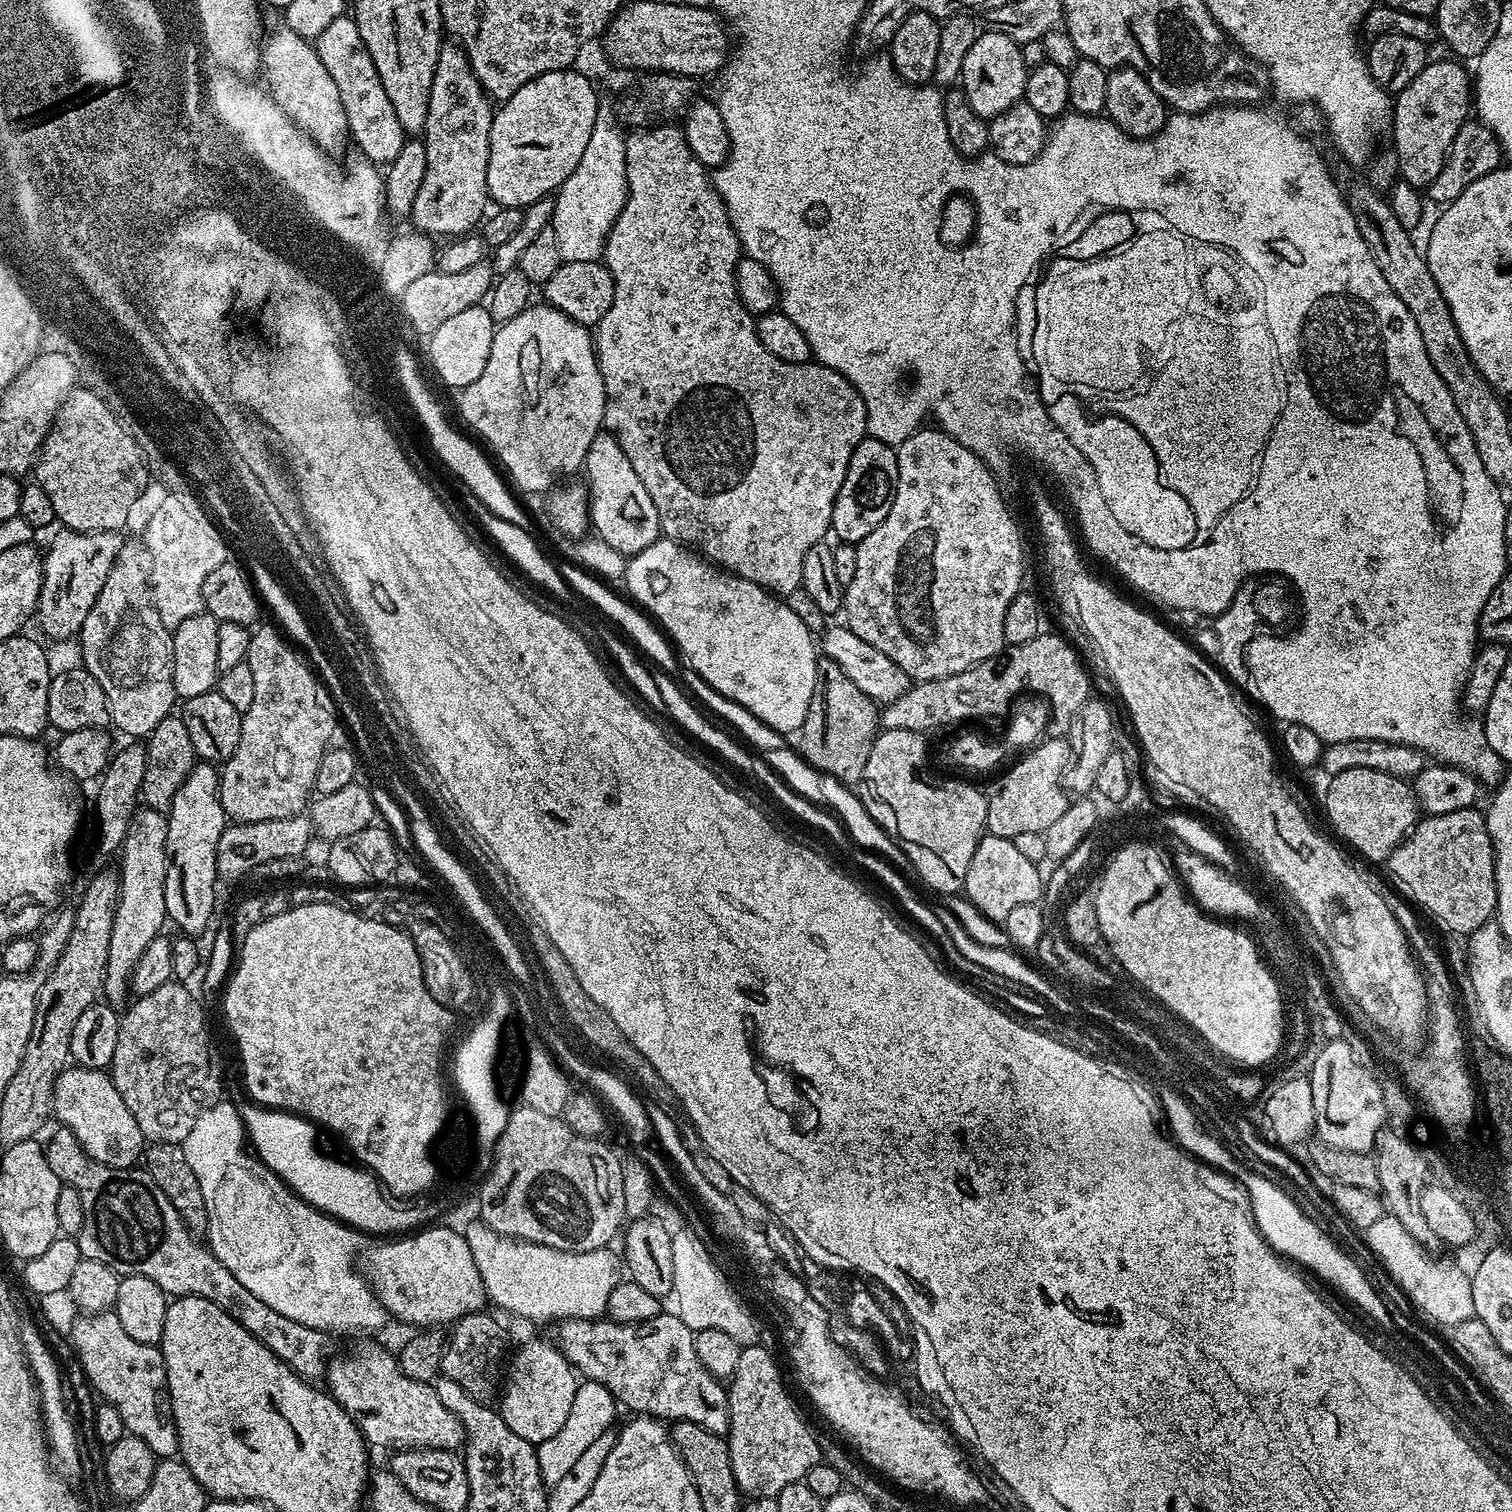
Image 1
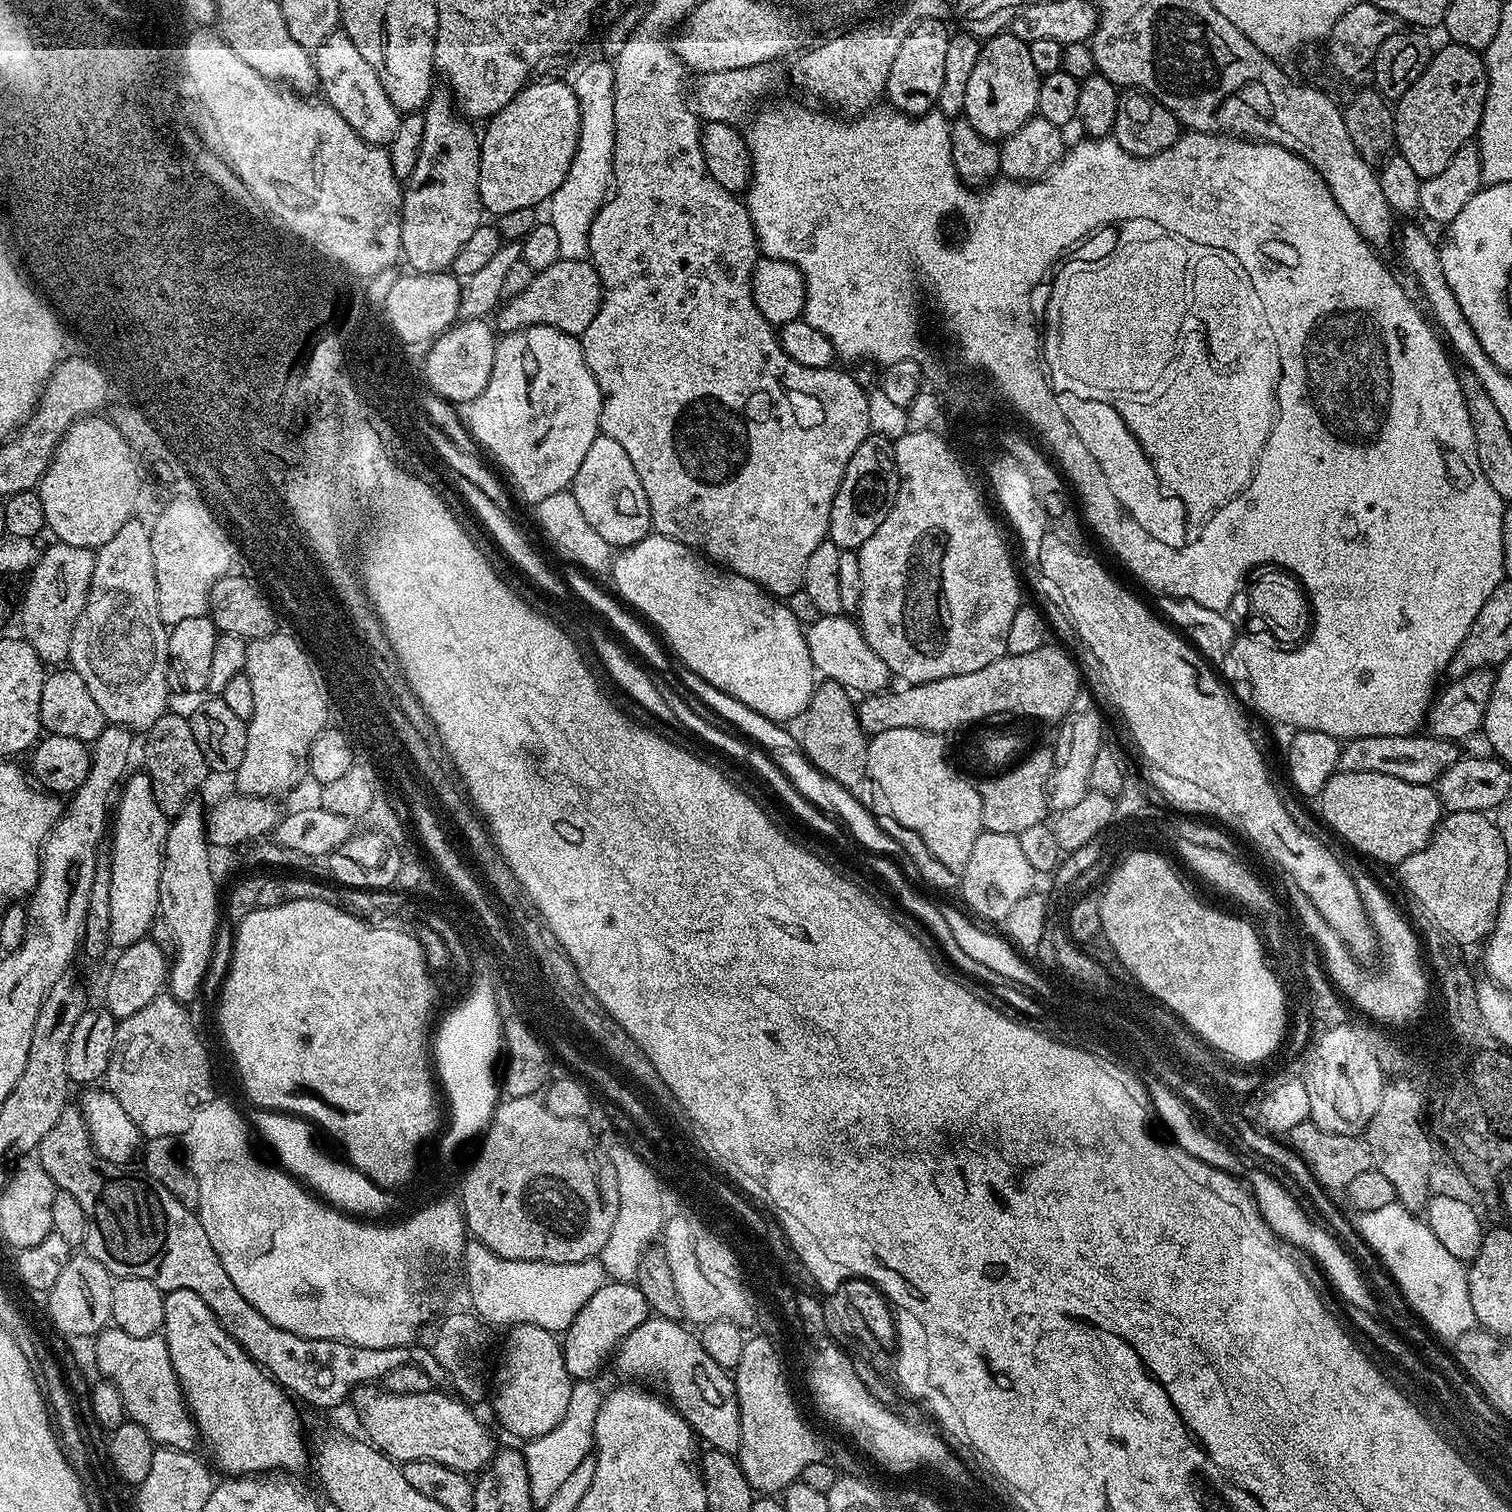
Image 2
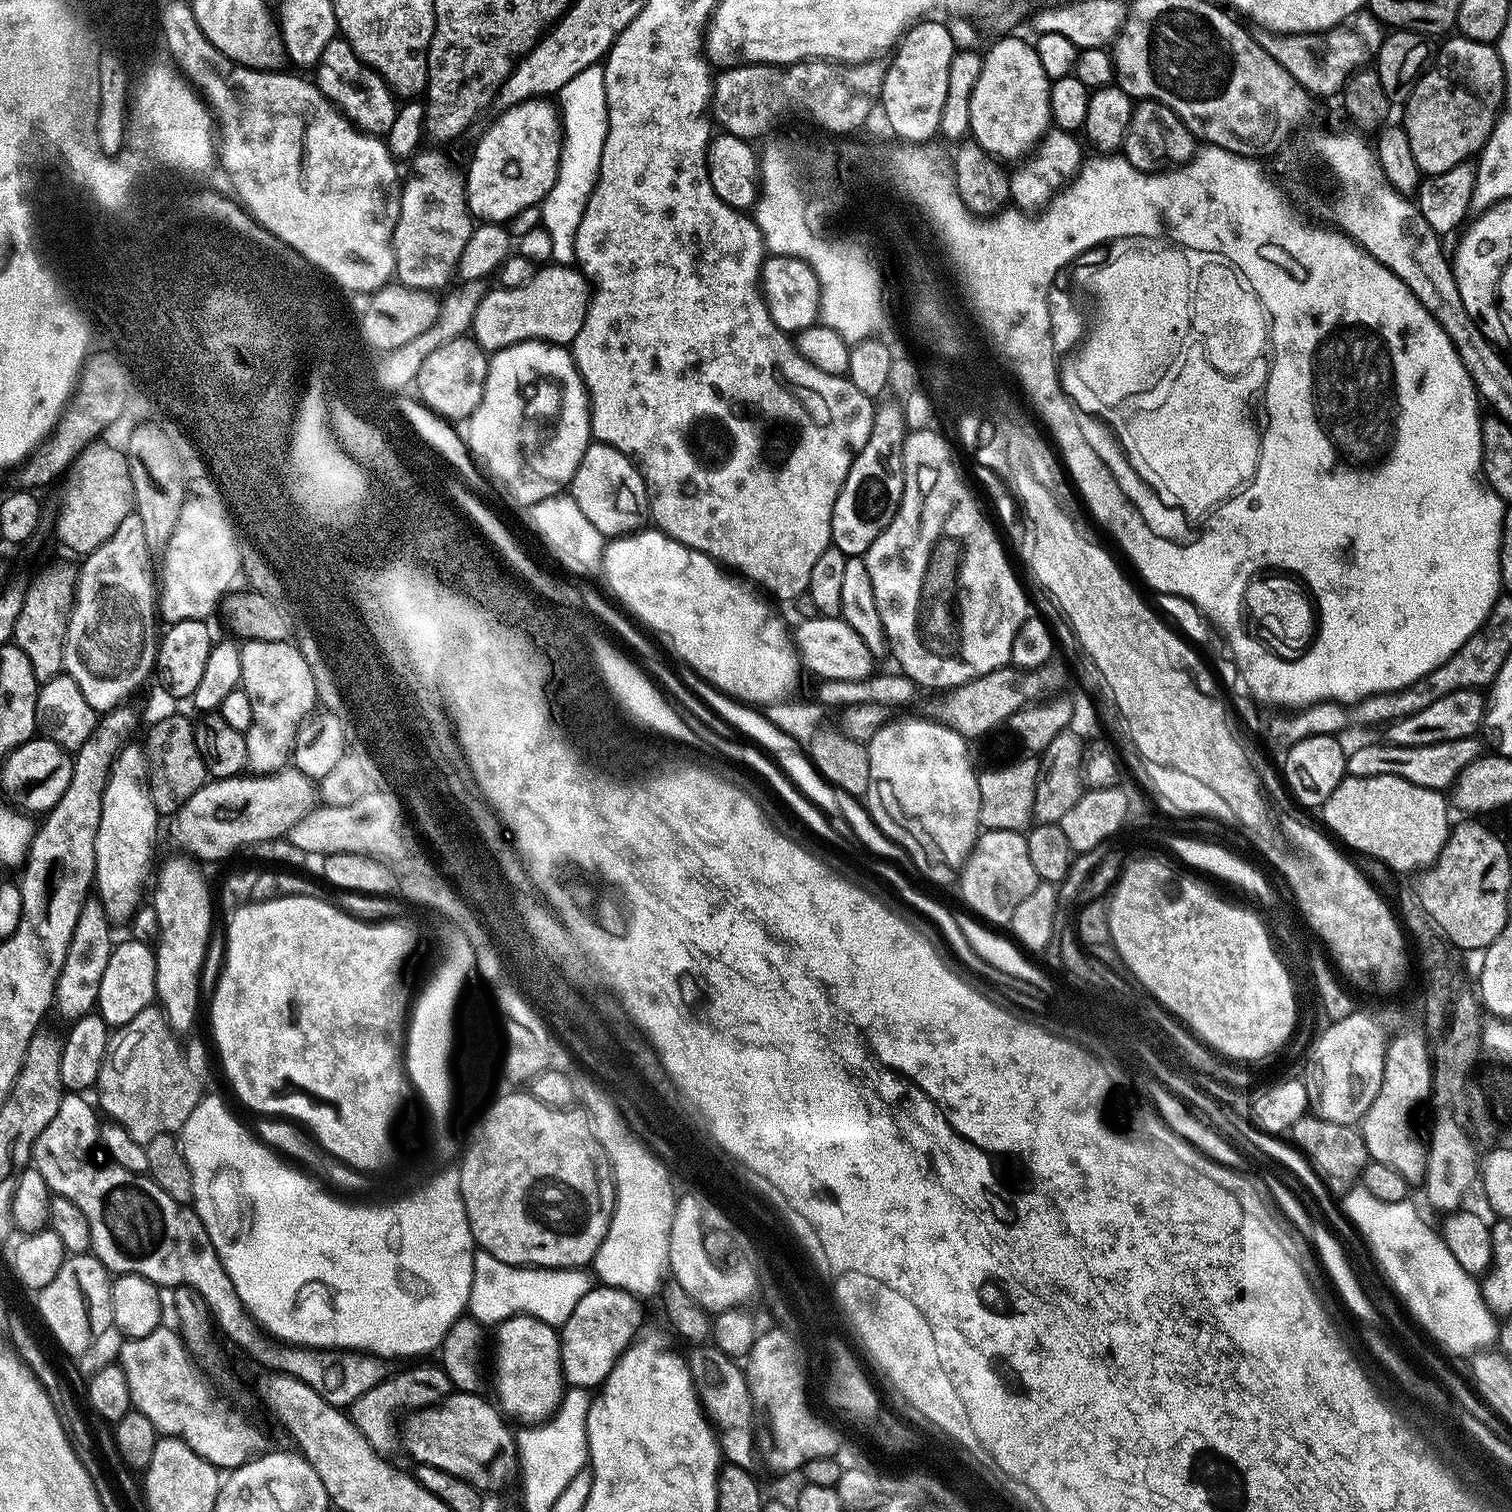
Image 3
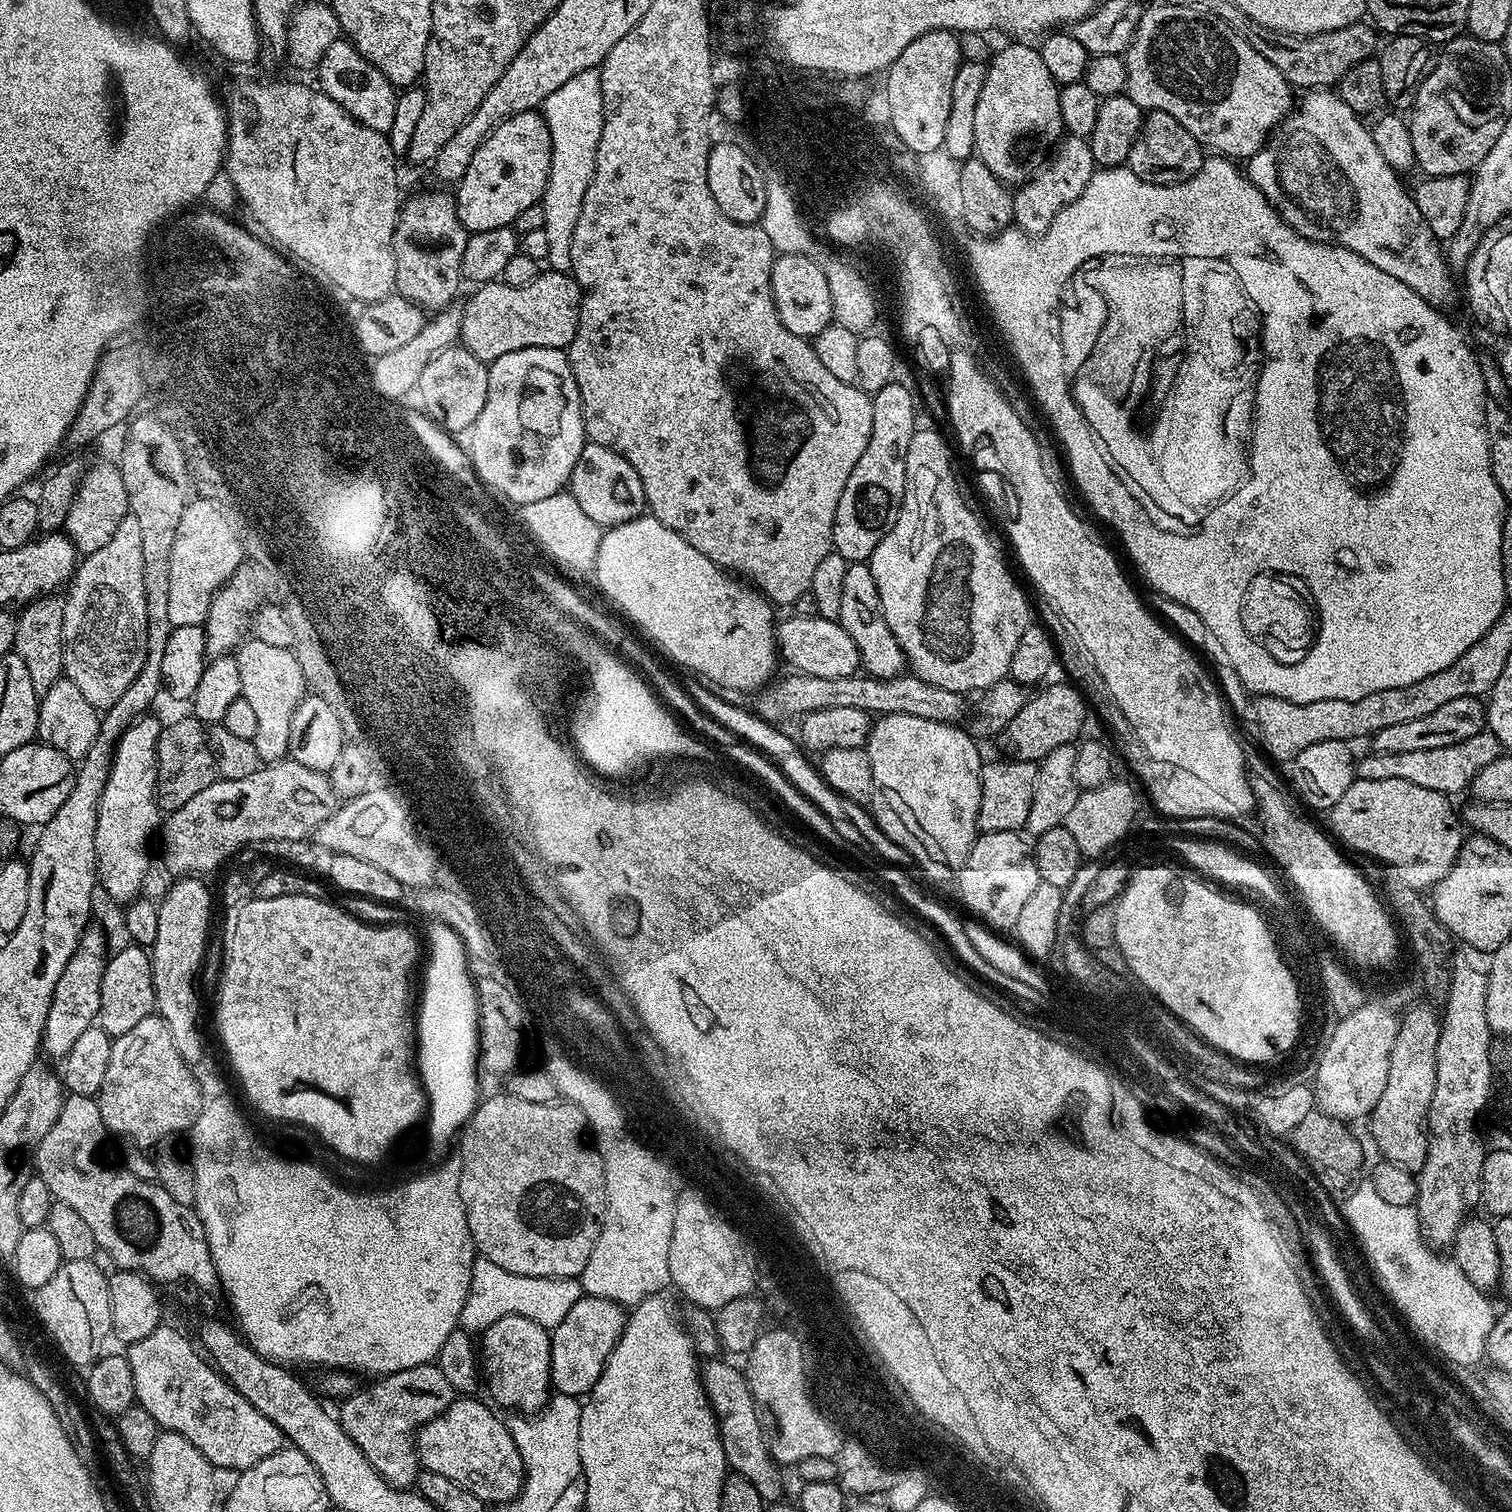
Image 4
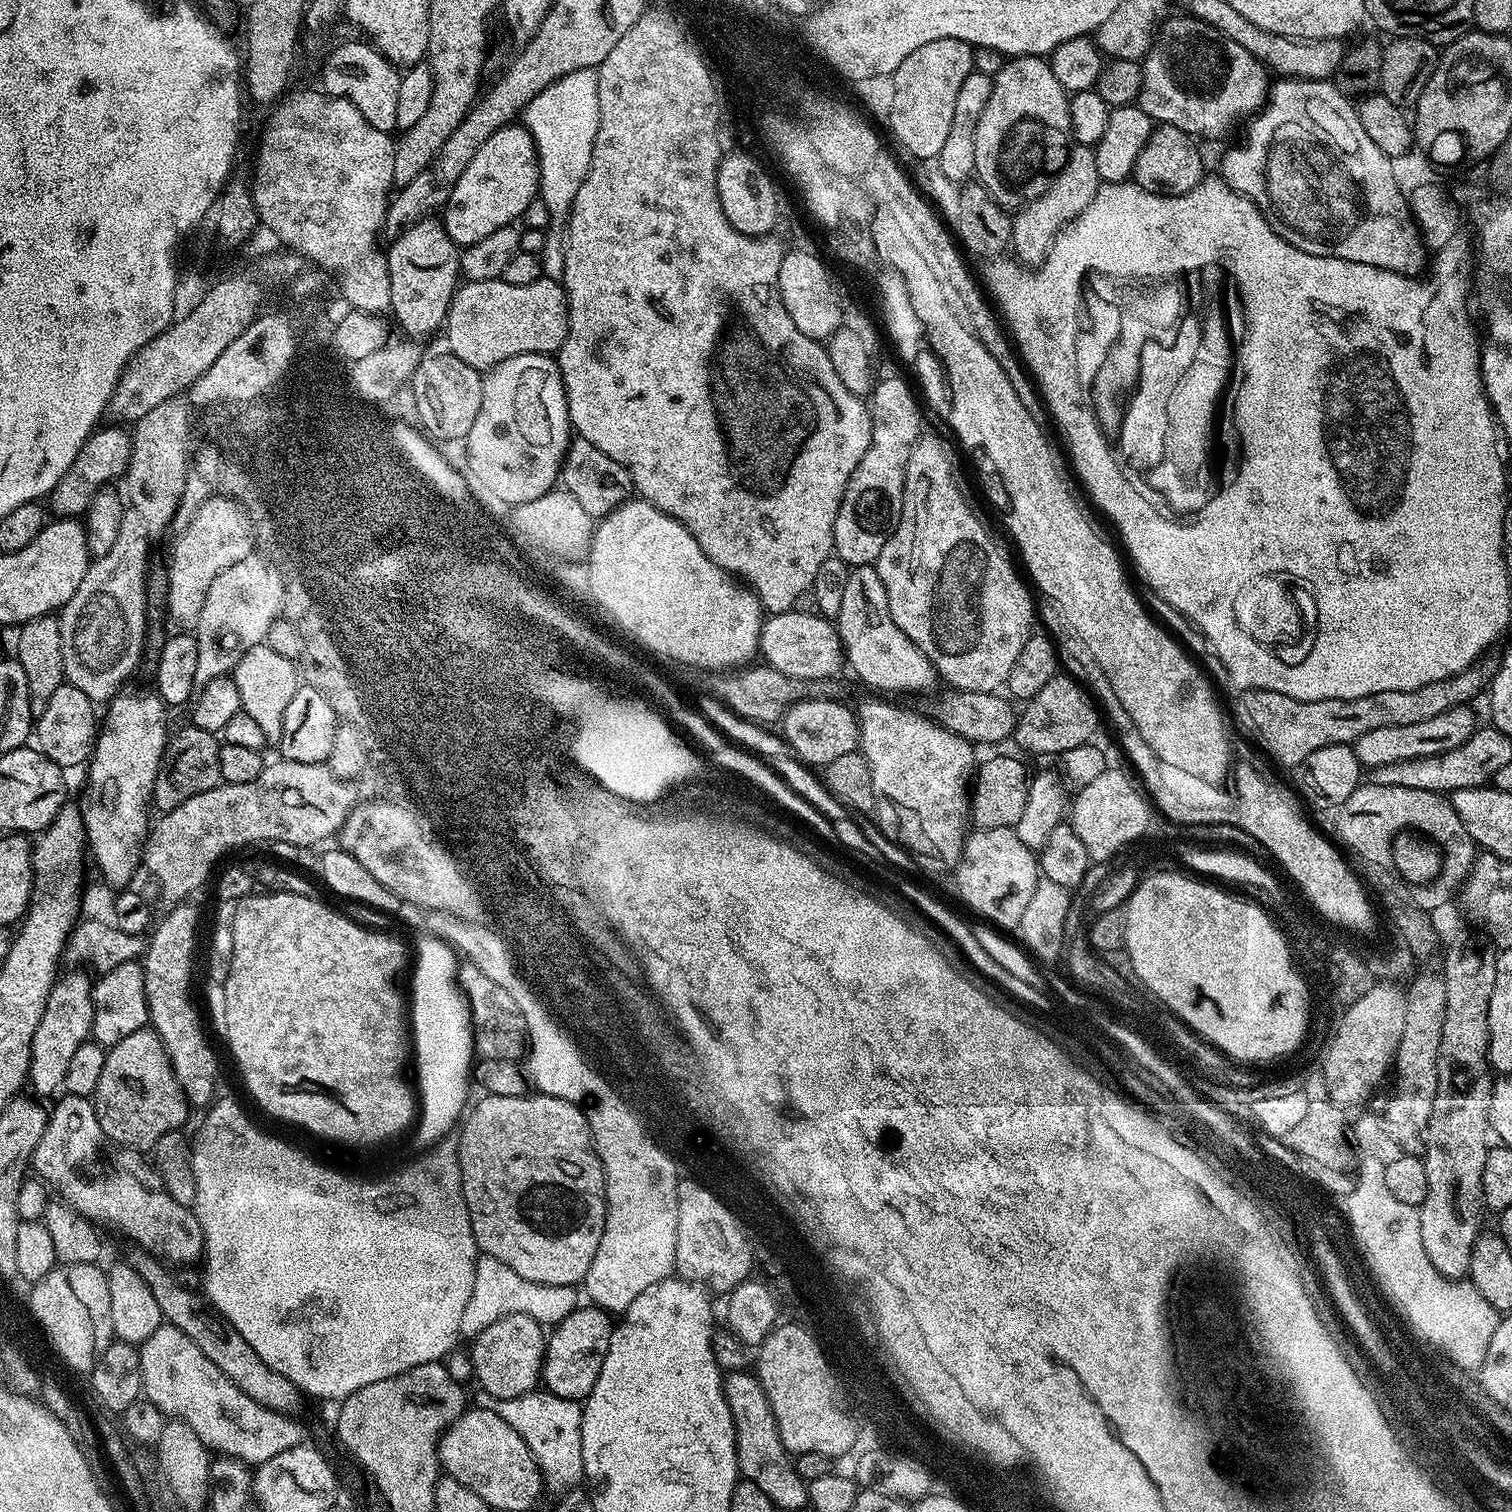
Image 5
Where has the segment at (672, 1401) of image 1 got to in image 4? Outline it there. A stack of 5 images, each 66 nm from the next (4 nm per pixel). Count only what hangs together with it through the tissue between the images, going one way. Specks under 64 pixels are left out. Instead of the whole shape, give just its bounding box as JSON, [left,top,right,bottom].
[700,1358,785,1502]

